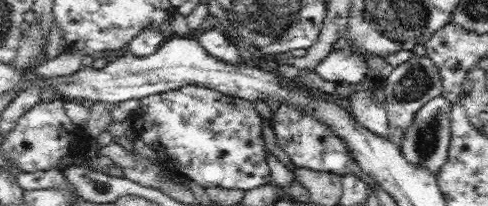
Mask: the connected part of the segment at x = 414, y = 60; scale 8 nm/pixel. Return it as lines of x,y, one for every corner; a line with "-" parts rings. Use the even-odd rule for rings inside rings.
413,55
410,61
394,67
390,76
384,80
383,86
385,107
389,122
389,139
400,145
418,109
422,108
428,100
432,100
432,98
441,95
442,87
440,71
438,71
438,68
428,59
427,55

